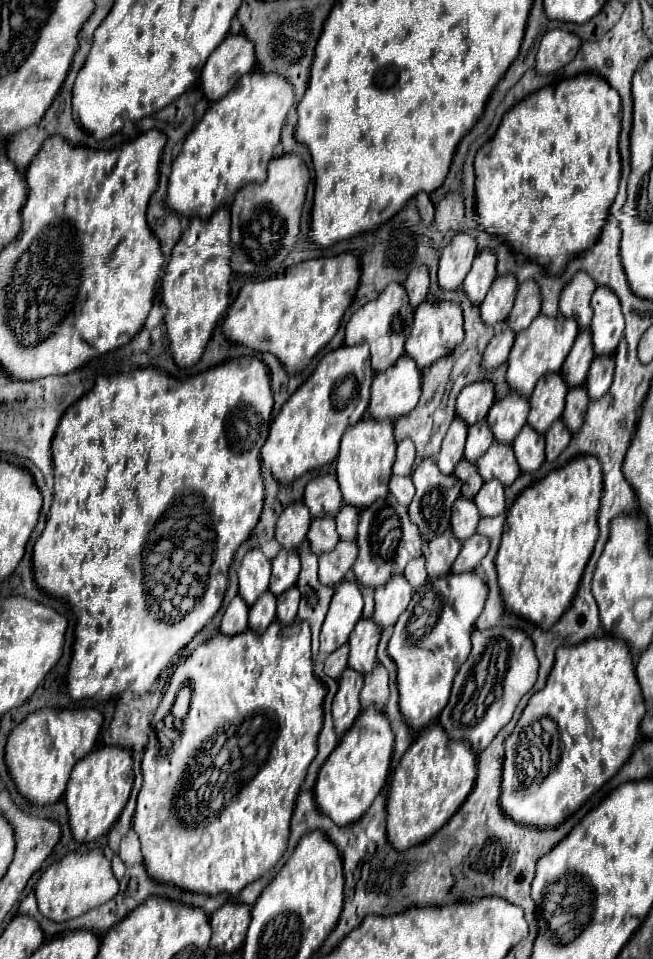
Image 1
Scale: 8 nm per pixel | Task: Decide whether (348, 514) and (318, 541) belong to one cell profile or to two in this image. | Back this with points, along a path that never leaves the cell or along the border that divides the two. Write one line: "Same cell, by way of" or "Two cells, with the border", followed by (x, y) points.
Two cells, with the border (335, 517), (336, 529), (339, 533), (340, 540)

